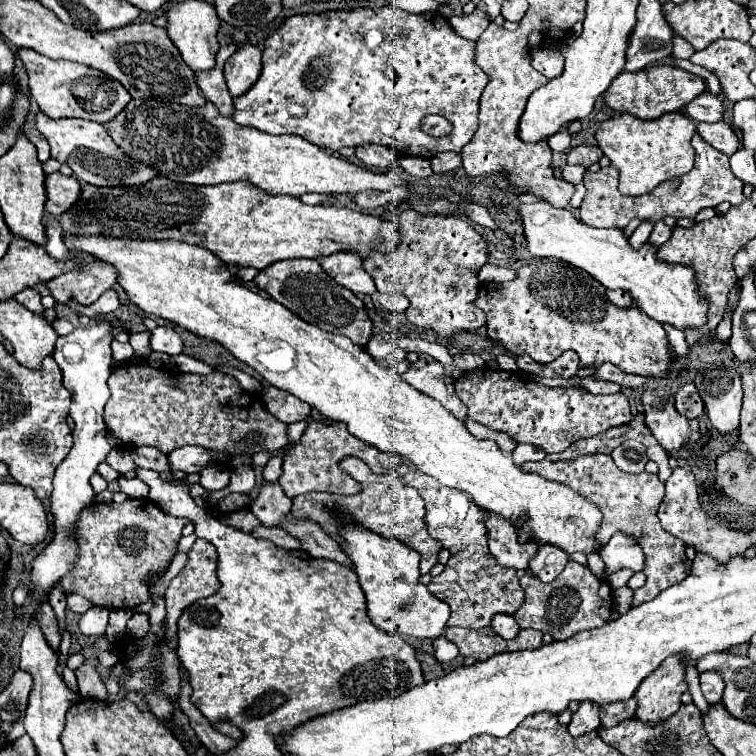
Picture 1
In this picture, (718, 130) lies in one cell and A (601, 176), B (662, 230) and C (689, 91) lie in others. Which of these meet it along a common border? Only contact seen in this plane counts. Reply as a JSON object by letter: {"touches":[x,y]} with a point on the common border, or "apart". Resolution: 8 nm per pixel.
{"A":{"touches":[711,145]},"B":"apart","C":"apart"}

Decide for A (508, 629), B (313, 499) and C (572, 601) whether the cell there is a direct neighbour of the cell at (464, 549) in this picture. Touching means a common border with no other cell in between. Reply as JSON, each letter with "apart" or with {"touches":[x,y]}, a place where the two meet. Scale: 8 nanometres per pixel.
{"A":{"touches":[498,613]},"B":{"touches":[424,508]},"C":{"touches":[524,596]}}

